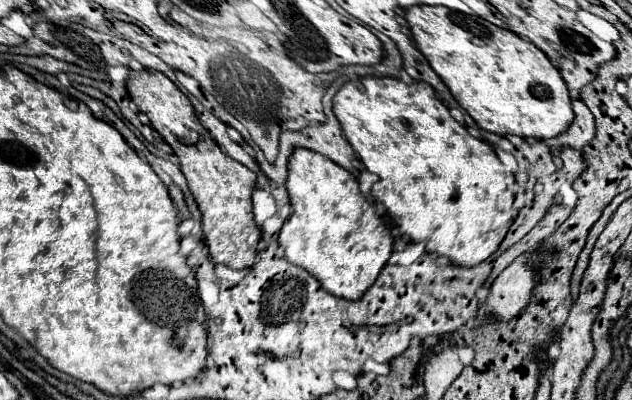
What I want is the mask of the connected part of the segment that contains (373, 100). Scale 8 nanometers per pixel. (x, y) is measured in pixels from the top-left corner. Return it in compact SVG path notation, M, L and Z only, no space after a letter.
M360 77L348 81L334 95L334 115L364 167L380 175L372 185L372 197L394 217L402 235L410 237L410 241L424 241L426 251L444 255L460 267L474 267L498 249L518 215L512 207L518 189L514 175L506 171L488 143L472 137L466 127L450 115L448 107L436 97L428 83L414 81L408 87L402 79L394 77Z

